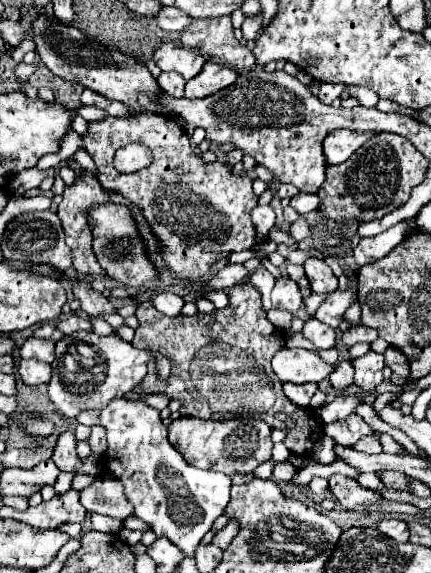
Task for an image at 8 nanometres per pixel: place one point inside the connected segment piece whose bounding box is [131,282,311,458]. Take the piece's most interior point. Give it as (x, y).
(222, 360)

